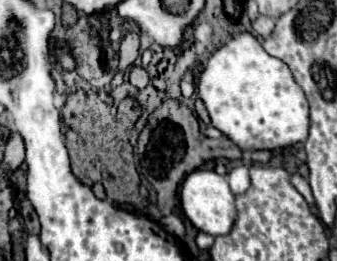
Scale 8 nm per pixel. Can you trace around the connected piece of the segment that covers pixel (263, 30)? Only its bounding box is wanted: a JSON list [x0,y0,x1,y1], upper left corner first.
[251,16,275,38]

